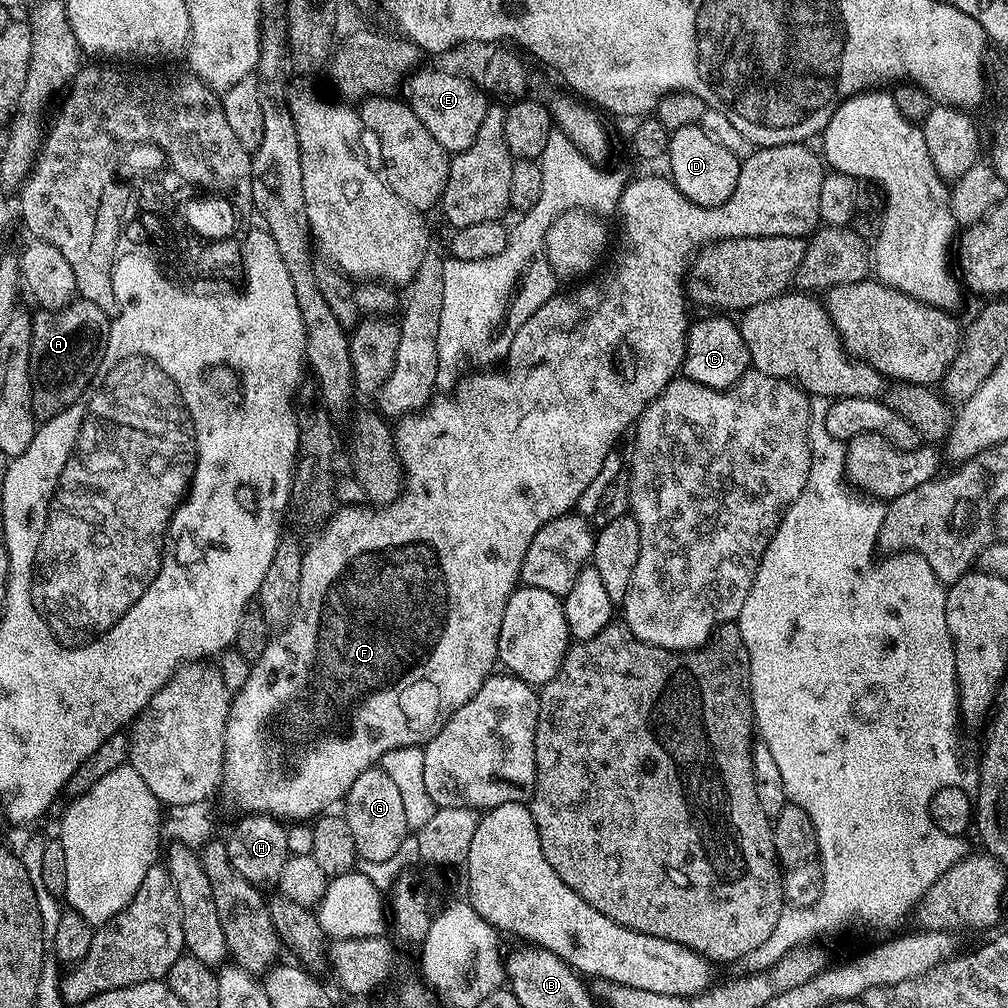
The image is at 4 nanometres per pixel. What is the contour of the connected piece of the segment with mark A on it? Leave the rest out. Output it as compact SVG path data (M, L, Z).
M75 299L57 312L37 311L32 316L30 374L32 375L32 412L43 422L62 414L88 389L106 354L109 313L98 310L94 302Z

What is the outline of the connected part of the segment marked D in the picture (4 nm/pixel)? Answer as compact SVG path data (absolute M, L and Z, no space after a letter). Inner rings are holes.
M697 125L682 126L682 130L671 133L668 137L666 165L668 164L667 171L672 185L686 198L690 198L690 202L703 208L722 206L722 202L726 202L734 194L741 163L737 156L730 154L730 150L706 138L704 131Z

